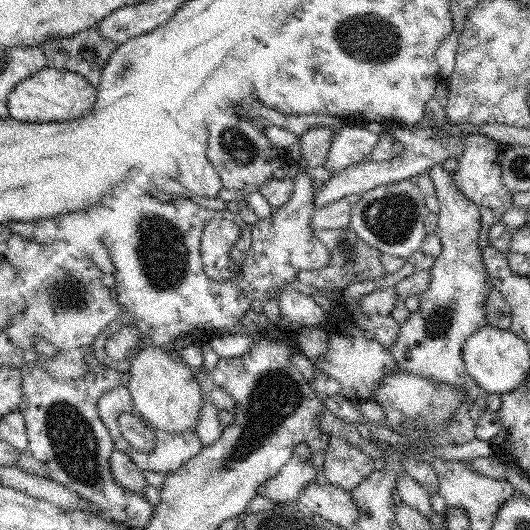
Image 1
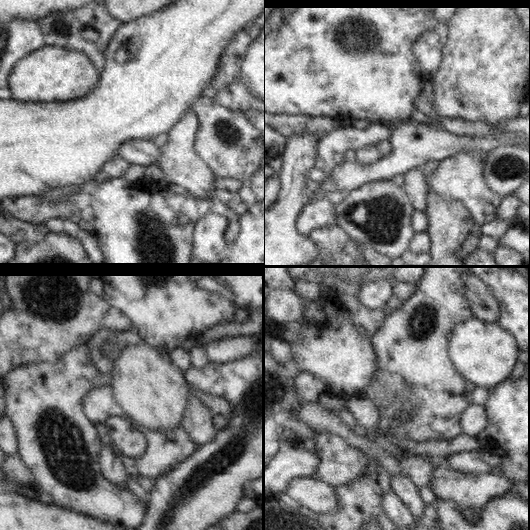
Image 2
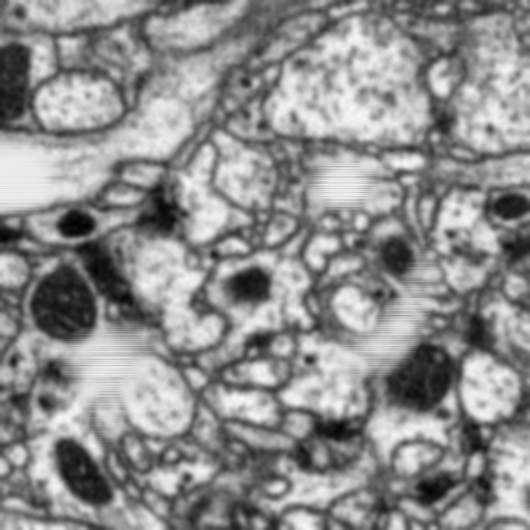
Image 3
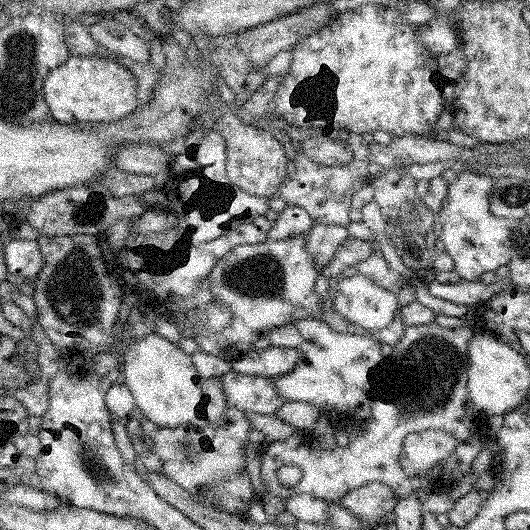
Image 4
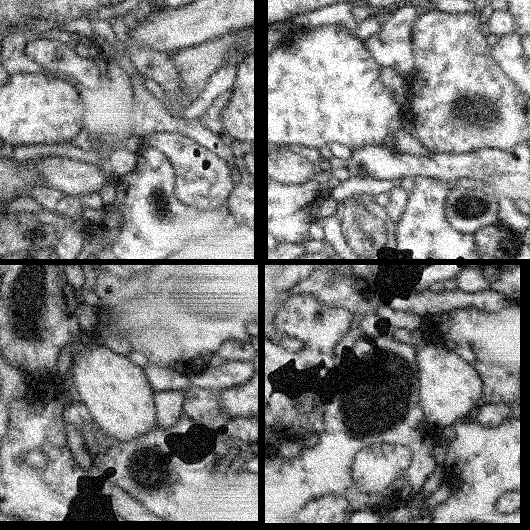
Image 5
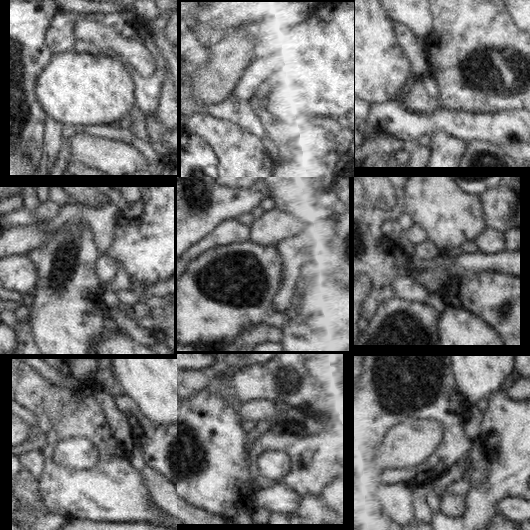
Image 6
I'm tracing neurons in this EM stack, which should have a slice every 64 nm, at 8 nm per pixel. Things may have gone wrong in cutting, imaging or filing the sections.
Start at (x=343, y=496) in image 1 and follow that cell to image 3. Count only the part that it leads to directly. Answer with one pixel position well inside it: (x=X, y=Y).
(x=302, y=521)

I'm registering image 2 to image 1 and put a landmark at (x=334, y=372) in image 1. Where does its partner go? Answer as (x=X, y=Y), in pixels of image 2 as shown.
(x=322, y=366)

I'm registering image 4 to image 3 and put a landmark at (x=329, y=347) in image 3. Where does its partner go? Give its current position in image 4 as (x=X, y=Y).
(x=338, y=335)

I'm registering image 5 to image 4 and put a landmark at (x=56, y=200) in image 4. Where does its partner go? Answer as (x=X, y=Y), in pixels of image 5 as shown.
(x=2, y=223)

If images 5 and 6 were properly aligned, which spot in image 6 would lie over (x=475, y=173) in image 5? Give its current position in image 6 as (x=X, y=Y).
(x=495, y=132)

